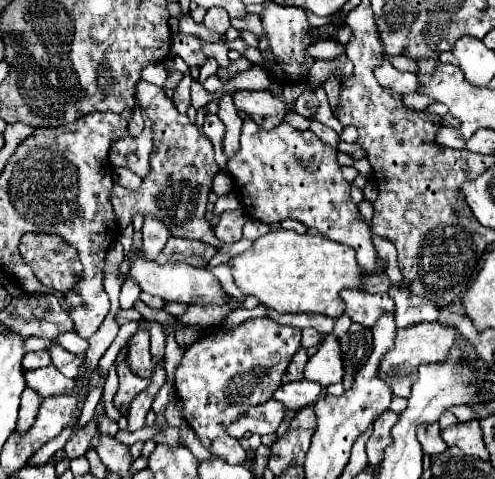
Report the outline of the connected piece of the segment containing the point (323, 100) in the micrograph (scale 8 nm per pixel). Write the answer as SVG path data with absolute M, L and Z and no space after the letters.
M320 84L314 93L320 103L314 118L318 119L322 124L334 129L334 131L340 135L343 132L344 126L333 114L325 89Z

